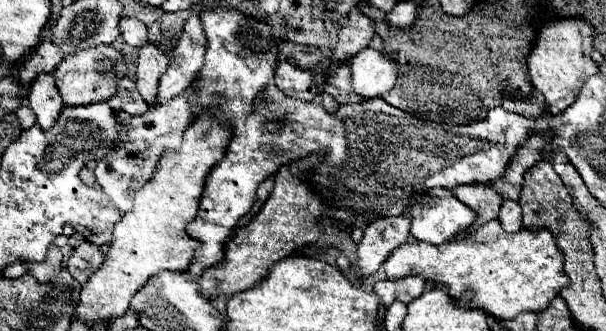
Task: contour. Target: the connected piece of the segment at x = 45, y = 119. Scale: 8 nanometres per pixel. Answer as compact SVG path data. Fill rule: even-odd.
M38 74L36 80L32 80L32 84L28 86L26 104L34 110L38 124L44 130L48 130L56 122L56 116L62 108L62 98L56 88L54 74Z

